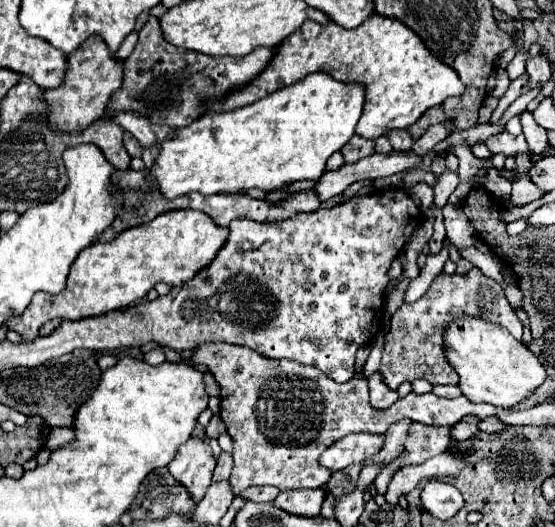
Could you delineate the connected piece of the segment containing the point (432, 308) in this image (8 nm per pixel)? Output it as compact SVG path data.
M476 267L466 275L440 273L418 301L404 303L392 315L392 327L386 335L382 363L378 369L386 387L396 391L402 383L412 383L414 379L426 379L432 385L458 385L458 373L444 355L444 331L456 319L472 315L508 329L514 339L522 341L522 323L496 281L484 277Z

